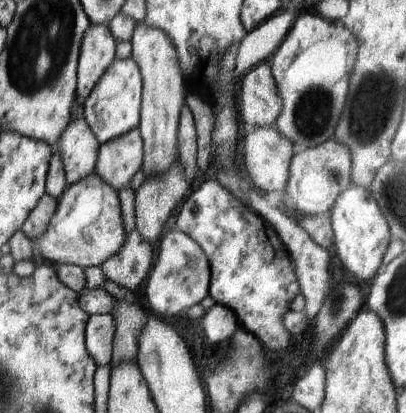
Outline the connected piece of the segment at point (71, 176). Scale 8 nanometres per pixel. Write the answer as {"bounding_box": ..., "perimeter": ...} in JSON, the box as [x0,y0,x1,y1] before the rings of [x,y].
{"bounding_box":[56,119,99,185],"perimeter":[[[83,119],[70,121],[68,129],[56,145],[68,185],[95,174],[99,144]]]}

